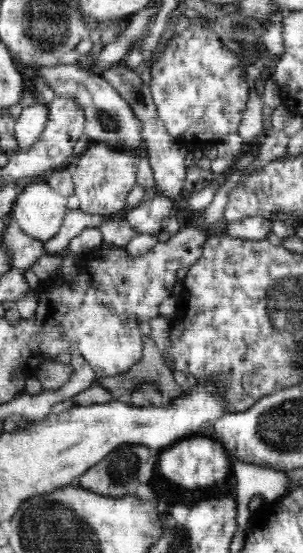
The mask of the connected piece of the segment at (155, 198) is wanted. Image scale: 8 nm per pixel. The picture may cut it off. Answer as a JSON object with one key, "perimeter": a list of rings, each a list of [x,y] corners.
{"perimeter":[[[160,191],[151,192],[150,197],[143,198],[137,207],[129,211],[125,221],[139,234],[159,234],[161,221],[173,213],[173,199],[168,198]]]}

